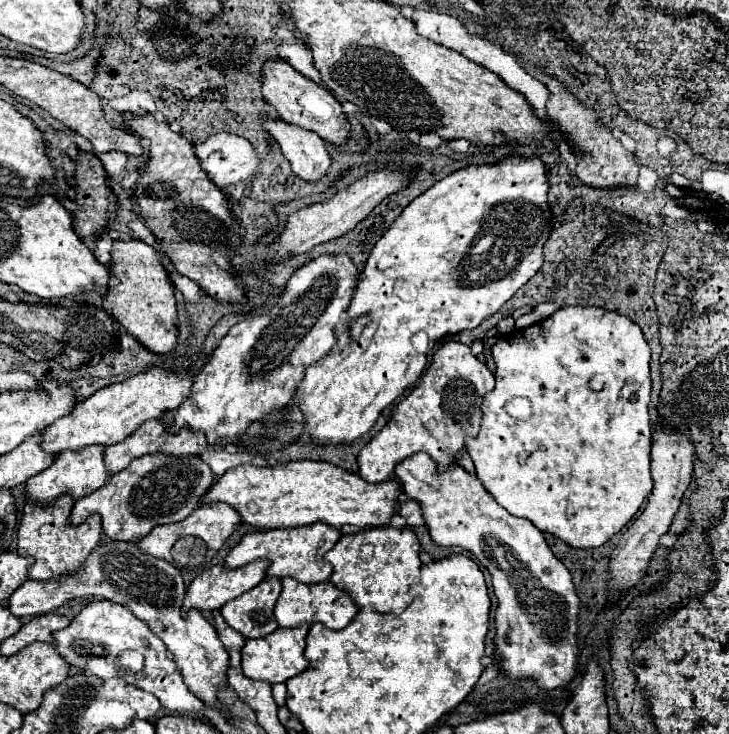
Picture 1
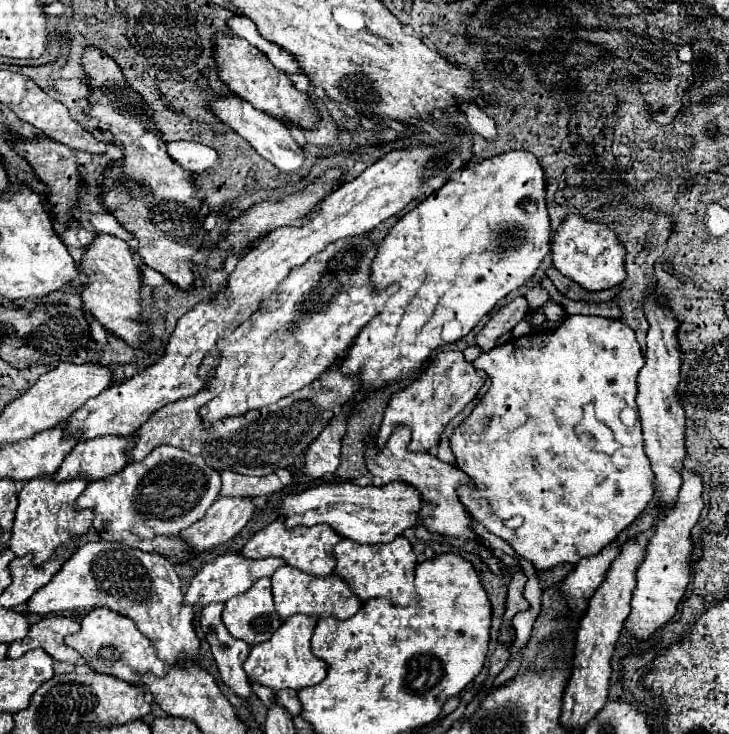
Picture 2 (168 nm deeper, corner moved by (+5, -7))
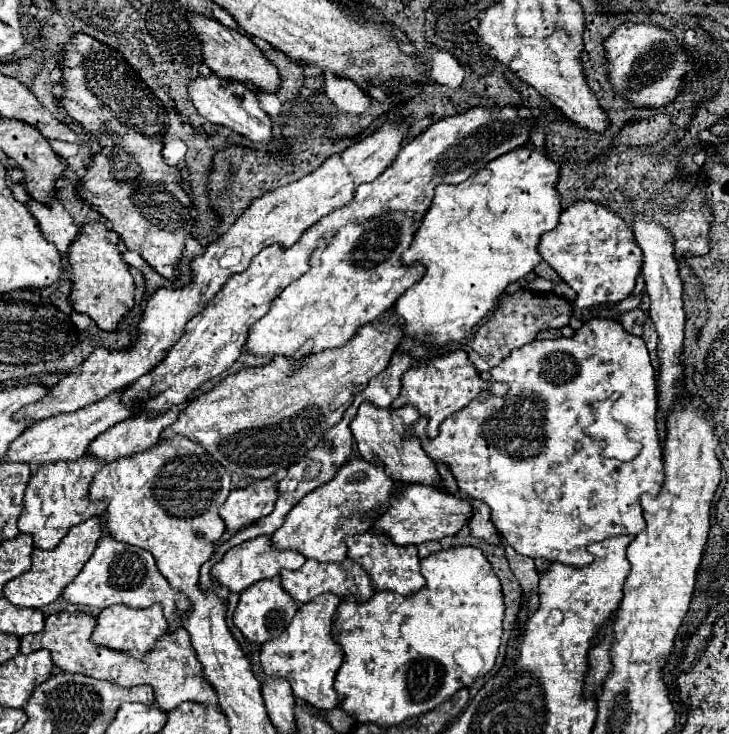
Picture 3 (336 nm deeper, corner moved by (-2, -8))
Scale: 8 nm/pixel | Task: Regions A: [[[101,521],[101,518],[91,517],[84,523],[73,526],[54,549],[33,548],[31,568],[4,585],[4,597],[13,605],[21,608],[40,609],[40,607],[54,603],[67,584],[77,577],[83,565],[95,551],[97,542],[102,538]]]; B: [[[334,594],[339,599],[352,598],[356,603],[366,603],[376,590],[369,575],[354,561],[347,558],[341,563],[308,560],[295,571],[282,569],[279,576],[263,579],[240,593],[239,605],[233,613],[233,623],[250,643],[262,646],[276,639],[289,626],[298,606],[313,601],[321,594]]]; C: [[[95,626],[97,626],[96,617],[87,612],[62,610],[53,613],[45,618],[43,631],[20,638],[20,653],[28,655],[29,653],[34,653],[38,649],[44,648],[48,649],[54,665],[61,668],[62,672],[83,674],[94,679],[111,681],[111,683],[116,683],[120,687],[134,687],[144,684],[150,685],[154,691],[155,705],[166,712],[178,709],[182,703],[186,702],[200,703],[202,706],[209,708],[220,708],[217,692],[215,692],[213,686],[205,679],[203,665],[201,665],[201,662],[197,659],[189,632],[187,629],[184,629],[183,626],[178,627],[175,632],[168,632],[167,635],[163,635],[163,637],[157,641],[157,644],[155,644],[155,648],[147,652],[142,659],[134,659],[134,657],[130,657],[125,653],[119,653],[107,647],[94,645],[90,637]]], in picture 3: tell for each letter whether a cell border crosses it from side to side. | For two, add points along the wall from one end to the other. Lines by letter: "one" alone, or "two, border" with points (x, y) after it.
A: one
B: two, border (279, 576), (280, 586), (298, 605)
C: one

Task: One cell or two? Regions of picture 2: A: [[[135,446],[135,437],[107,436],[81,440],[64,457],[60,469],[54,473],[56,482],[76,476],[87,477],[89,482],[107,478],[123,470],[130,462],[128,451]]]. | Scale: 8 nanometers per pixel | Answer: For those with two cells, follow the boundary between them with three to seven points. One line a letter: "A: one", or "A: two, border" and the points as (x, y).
A: one

